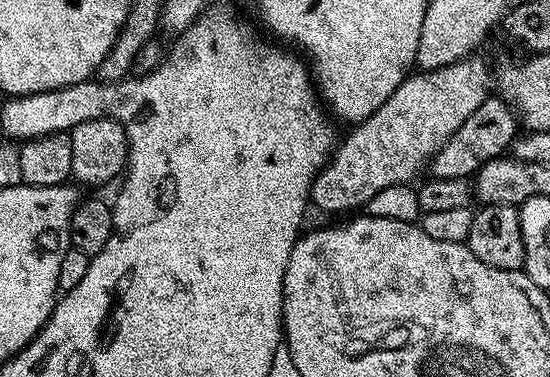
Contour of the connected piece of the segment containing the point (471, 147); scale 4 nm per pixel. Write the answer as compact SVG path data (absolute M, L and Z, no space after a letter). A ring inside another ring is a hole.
M491 94L477 107L471 117L462 122L459 129L436 150L429 161L429 172L437 178L471 178L479 167L504 155L514 145L521 132L521 120L514 108L498 95Z

